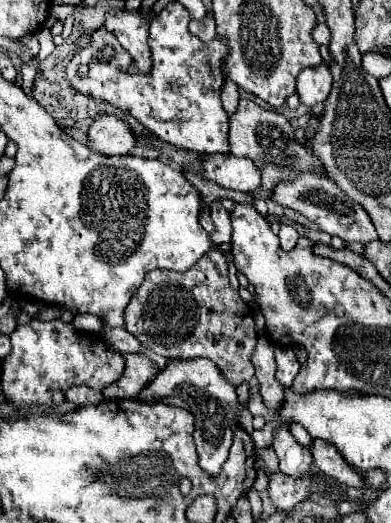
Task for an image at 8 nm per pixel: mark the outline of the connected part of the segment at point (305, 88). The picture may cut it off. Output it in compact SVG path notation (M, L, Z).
M318 65L318 67L308 67L302 69L296 81L298 87L298 95L300 101L308 107L326 101L326 97L330 95L330 87L332 87L332 75L328 65Z

